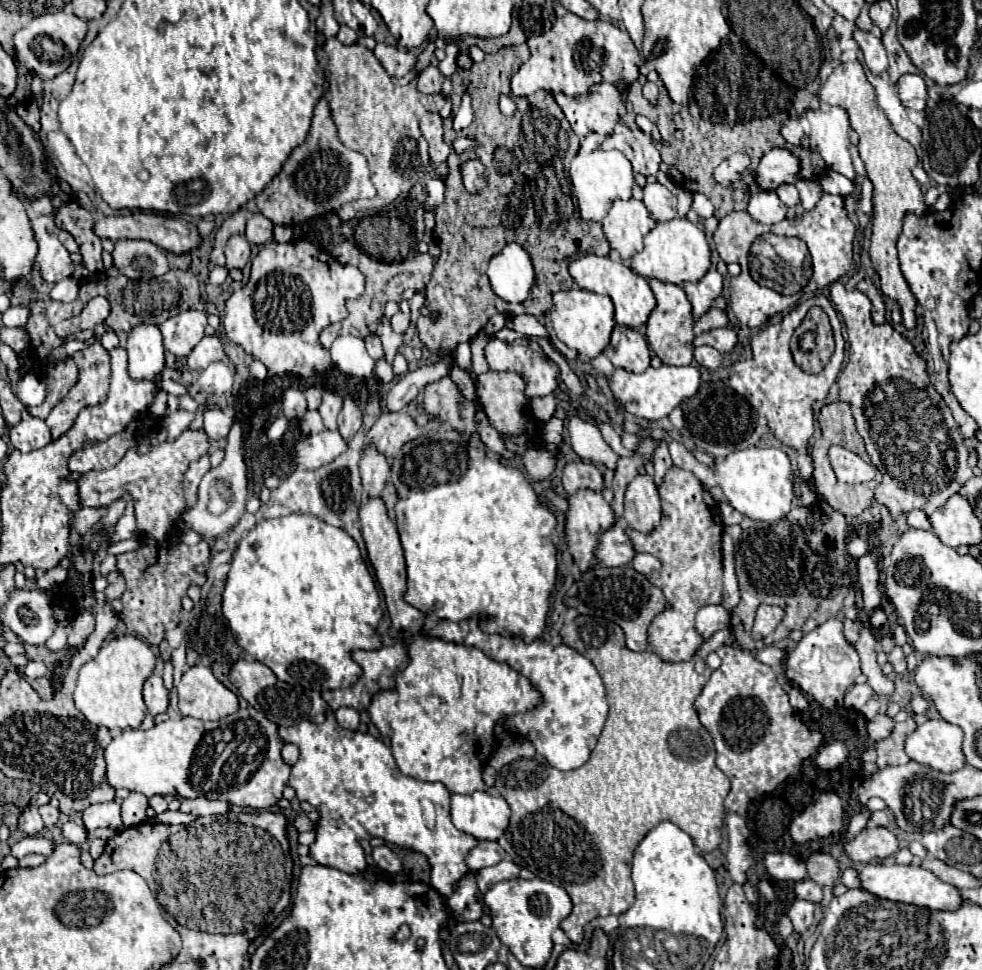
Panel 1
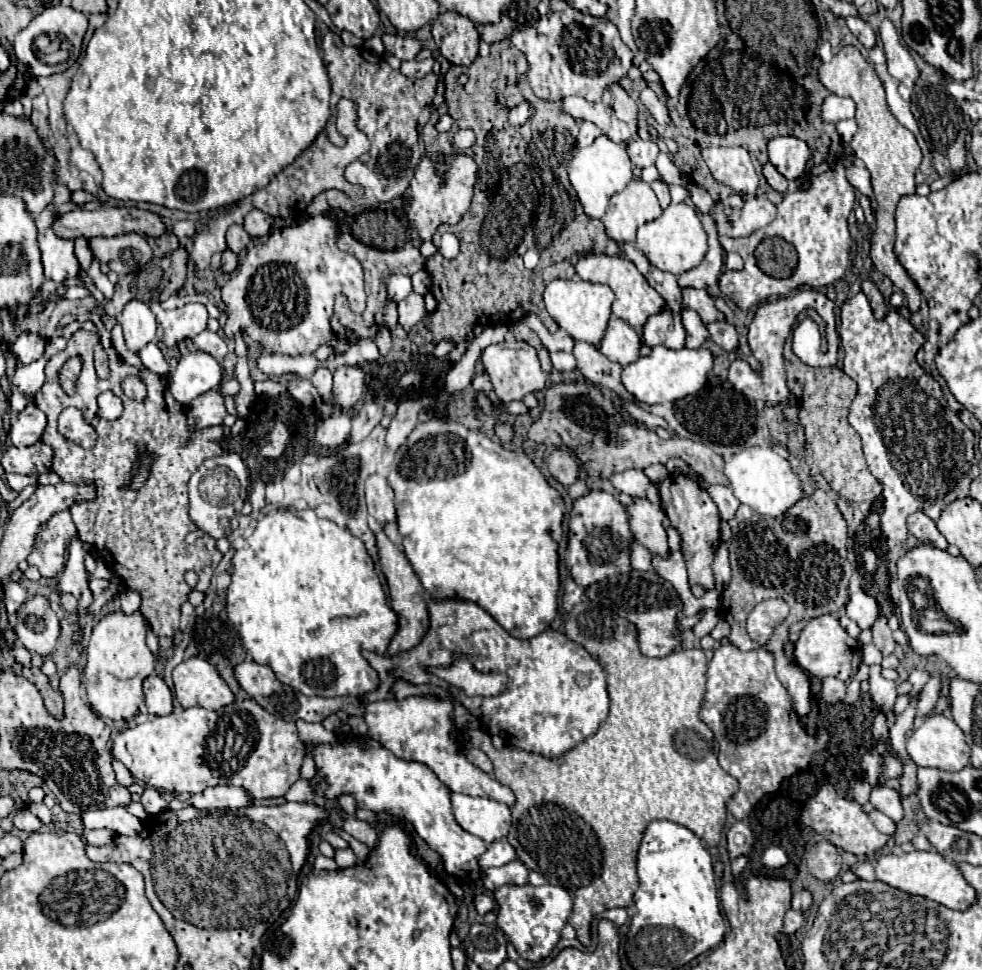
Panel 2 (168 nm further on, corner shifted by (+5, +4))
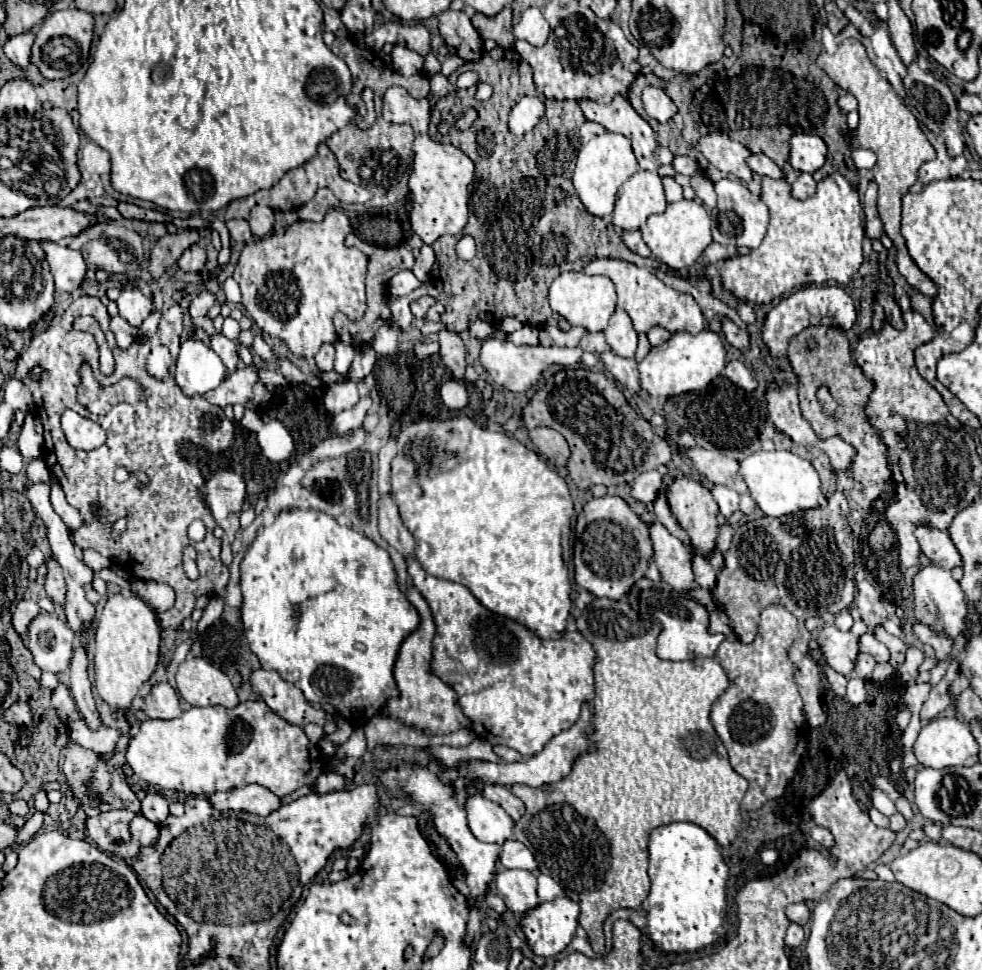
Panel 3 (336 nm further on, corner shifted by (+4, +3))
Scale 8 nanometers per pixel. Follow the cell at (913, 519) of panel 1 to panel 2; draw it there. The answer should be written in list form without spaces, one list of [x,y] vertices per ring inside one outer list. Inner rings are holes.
[[[922,511],[914,513],[908,517],[908,531],[920,541],[920,543],[930,543],[936,549],[946,549],[948,541],[944,539],[944,535],[938,531],[936,523],[926,517]]]

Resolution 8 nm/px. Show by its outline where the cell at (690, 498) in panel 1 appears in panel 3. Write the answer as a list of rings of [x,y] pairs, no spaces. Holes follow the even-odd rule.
[[[675,478],[673,484],[667,488],[667,502],[669,502],[671,514],[677,518],[679,526],[689,534],[691,544],[697,548],[697,552],[701,556],[709,556],[715,550],[715,538],[717,538],[717,532],[719,532],[719,526],[717,526],[719,506],[713,500],[711,492],[695,480]]]

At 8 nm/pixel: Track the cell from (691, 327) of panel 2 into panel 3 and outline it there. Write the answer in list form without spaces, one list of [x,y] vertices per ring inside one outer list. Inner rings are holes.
[[[595,258],[591,260],[585,270],[589,276],[607,276],[613,280],[617,288],[617,308],[625,310],[629,318],[633,320],[633,328],[637,332],[649,332],[651,326],[663,326],[669,332],[689,332],[689,334],[699,334],[705,328],[705,318],[701,314],[701,308],[689,294],[681,294],[669,286],[665,286],[653,272],[647,268],[639,268],[631,262],[625,260],[615,260],[615,258]]]

